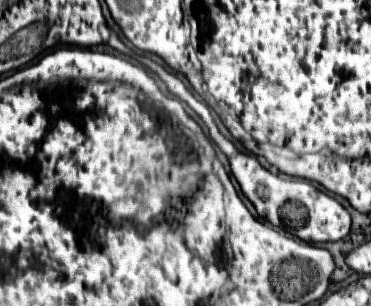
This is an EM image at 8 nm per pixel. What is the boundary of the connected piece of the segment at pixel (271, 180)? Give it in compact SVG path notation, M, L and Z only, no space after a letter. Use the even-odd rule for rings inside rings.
M143 56L143 66L147 66L151 72L155 72L163 82L165 86L169 88L169 92L173 96L177 96L179 100L187 102L199 116L201 120L207 124L209 128L209 136L211 140L221 148L221 152L229 158L229 164L231 164L231 172L233 176L237 178L239 186L241 186L241 192L251 200L251 204L255 206L257 214L265 220L269 220L273 226L277 228L283 228L285 232L305 240L305 242L331 242L331 240L341 240L349 234L351 230L351 216L349 212L329 194L317 190L313 184L314 182L307 182L307 180L297 180L297 178L281 178L269 170L265 170L257 158L251 158L249 154L243 154L239 152L233 142L229 142L215 126L213 122L213 116L211 116L211 110L207 108L205 102L197 100L190 90L187 90L187 85L184 84L181 78L177 78L175 74L167 72L161 64L149 60L147 56Z

